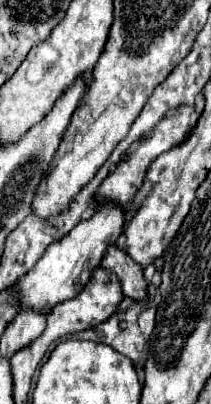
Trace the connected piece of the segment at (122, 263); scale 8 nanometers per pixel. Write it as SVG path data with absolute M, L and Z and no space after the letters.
M113 244L107 248L107 254L101 262L103 268L115 272L121 280L123 294L133 298L135 302L147 302L147 282L143 278L143 268L135 264L123 250L115 248Z

